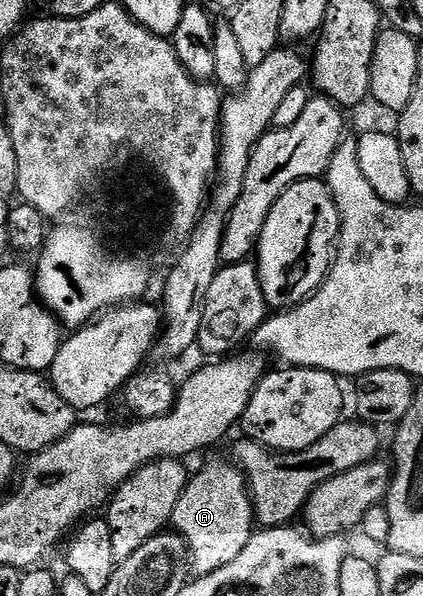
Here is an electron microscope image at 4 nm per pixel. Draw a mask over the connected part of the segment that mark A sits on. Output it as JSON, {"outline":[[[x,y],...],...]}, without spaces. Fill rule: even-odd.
{"outline":[[[209,463],[198,475],[196,472],[183,489],[179,505],[175,505],[171,527],[185,538],[192,570],[198,576],[210,575],[223,569],[223,565],[231,565],[247,549],[247,541],[255,534],[253,497],[245,482],[245,473],[229,463]]]}

